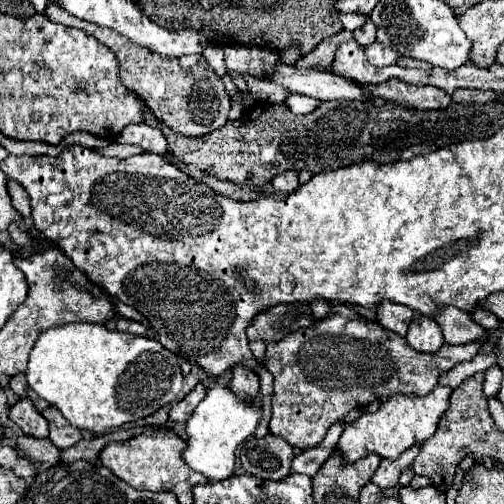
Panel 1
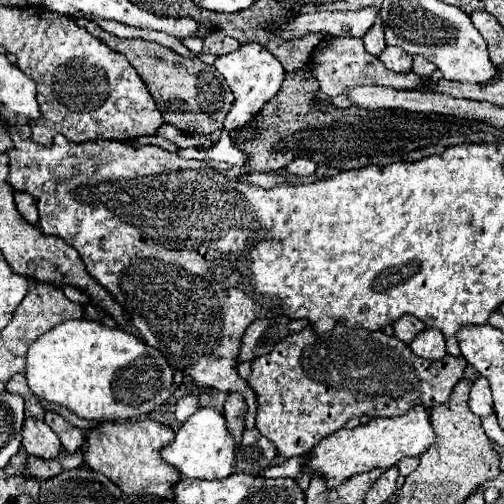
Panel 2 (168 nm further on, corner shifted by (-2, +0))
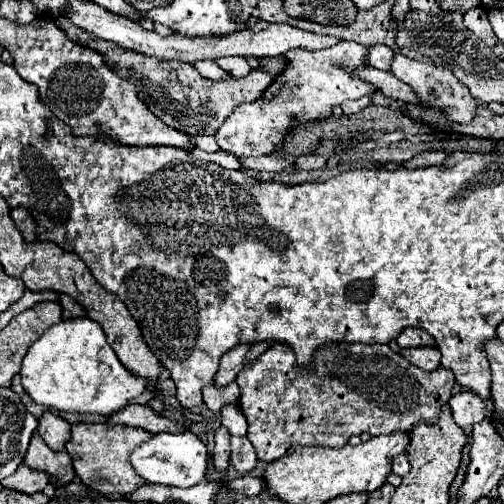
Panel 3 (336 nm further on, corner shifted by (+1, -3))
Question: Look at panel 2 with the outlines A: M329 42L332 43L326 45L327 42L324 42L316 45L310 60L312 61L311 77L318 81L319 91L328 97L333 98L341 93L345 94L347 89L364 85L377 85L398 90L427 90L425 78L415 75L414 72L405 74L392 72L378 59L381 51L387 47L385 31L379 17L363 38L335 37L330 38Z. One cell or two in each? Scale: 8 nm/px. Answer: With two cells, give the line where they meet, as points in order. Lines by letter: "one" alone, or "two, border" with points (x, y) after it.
A: two, border (362, 38), (363, 46), (377, 57)

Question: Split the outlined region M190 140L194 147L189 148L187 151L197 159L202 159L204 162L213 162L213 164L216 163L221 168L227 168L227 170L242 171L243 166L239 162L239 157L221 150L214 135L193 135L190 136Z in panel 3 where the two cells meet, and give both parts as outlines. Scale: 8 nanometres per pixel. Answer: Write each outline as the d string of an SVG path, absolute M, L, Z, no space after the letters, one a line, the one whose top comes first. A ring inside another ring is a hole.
M193 135L190 136L190 140L194 147L201 148L201 150L213 153L219 150L219 145L217 145L214 135Z
M193 147L187 150L190 152L192 156L195 156L197 159L202 159L204 162L213 162L213 164L217 164L221 166L221 168L227 168L231 170L240 170L242 171L243 166L241 166L241 162L239 162L239 157L234 154L227 153L225 150L217 150L217 152L208 153L201 148Z

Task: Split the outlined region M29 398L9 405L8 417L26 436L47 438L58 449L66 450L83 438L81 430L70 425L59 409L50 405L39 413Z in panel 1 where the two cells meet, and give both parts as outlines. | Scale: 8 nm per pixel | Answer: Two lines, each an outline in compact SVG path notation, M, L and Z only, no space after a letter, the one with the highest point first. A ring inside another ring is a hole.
M20 398L14 405L9 405L8 417L26 436L48 438L48 421L34 406L29 398Z
M53 405L46 407L46 409L41 412L41 415L46 418L49 424L49 435L47 439L50 439L58 449L69 449L69 447L76 445L78 441L83 439L80 433L81 430L70 425L60 410Z

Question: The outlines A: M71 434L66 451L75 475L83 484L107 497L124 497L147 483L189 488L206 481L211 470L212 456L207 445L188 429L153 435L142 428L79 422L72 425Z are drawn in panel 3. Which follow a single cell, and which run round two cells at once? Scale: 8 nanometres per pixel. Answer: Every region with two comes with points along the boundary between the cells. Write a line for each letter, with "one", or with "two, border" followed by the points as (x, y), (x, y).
A: two, border (153, 436), (141, 443), (129, 457), (132, 467), (147, 482)

